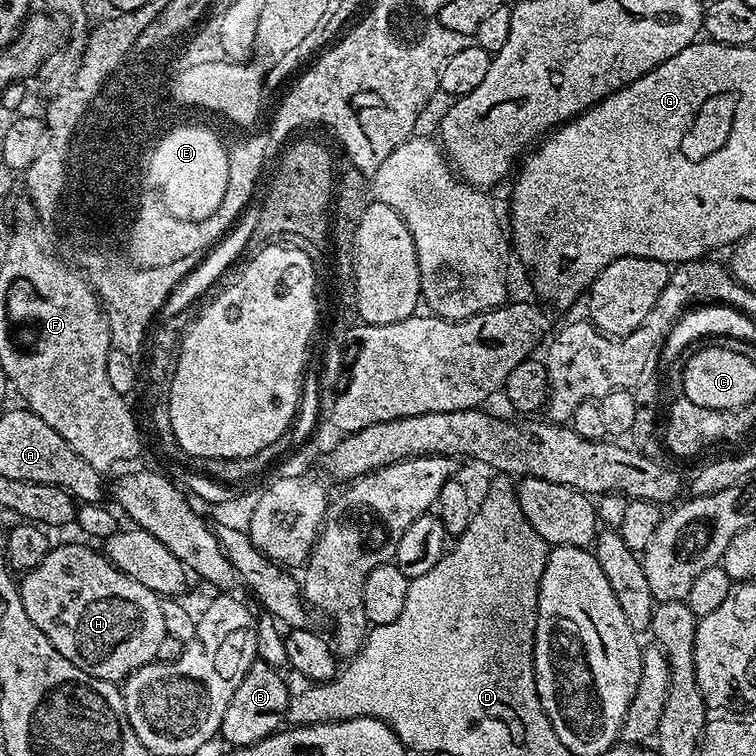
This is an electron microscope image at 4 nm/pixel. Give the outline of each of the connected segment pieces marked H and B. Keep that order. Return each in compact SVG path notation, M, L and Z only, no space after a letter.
M60 544L49 547L48 553L30 571L19 577L18 587L22 606L30 614L30 622L50 638L54 650L62 654L78 670L94 678L113 682L123 681L134 670L153 663L158 646L164 637L161 597L150 591L142 582L134 582L125 572L119 572L108 557L87 548L84 544Z
M260 659L248 667L242 682L238 682L238 690L234 690L234 698L230 698L230 706L226 706L226 714L222 714L219 739L224 739L232 748L247 748L272 735L285 723L290 691L280 676L281 669L272 668Z

